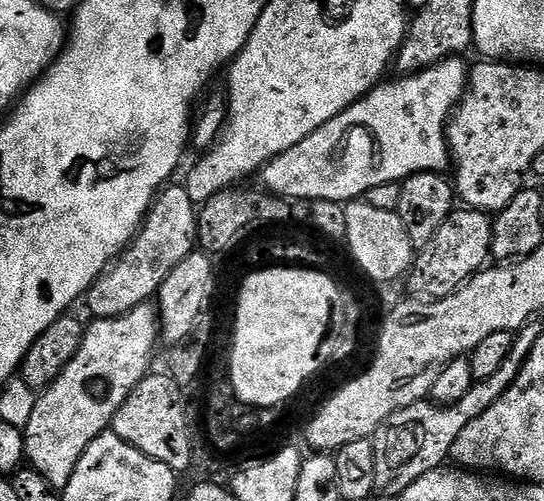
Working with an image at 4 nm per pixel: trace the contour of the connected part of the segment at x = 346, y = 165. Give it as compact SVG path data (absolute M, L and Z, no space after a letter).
M459 55L446 57L436 65L420 68L418 73L400 76L399 82L388 80L377 85L358 104L350 105L346 112L317 127L317 131L313 131L313 135L303 139L297 147L289 147L289 151L264 165L261 170L262 188L268 194L291 201L350 203L366 198L367 192L373 187L381 187L381 183L402 183L414 173L443 171L446 165L448 168L447 123L469 88L469 65L463 60Z

